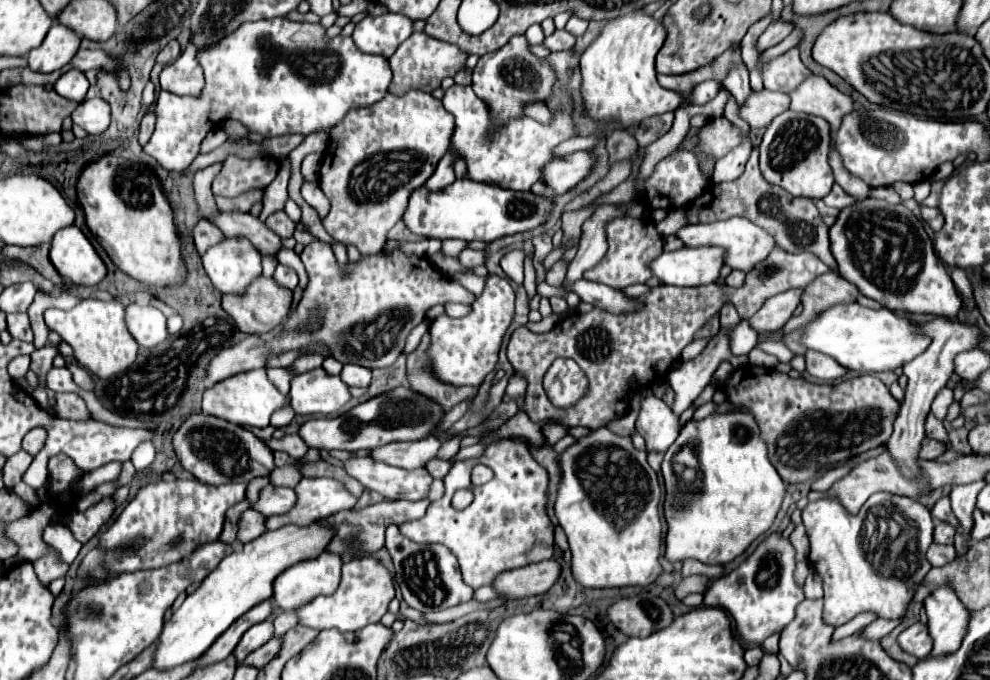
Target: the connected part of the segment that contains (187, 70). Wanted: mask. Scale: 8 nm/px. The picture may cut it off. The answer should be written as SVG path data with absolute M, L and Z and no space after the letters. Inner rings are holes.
M188 41L182 55L166 65L160 73L160 87L164 91L176 93L176 95L198 95L202 91L202 69L198 69L198 63L194 63L196 47L192 41Z

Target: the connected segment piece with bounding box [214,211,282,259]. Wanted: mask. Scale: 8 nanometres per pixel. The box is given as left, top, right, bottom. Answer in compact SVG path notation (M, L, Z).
M218 213L214 223L226 237L246 237L260 251L260 255L276 259L278 251L282 249L282 239L250 213Z

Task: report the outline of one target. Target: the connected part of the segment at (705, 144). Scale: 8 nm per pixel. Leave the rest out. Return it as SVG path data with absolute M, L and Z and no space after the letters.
M718 117L714 121L708 121L706 127L700 131L698 149L720 159L728 151L732 151L736 145L740 145L740 141L742 141L740 129L734 127L726 117Z

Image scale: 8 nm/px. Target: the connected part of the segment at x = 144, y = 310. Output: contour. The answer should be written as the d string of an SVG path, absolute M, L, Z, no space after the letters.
M132 303L126 307L124 321L130 335L138 341L140 347L160 345L168 337L166 317L156 307Z

